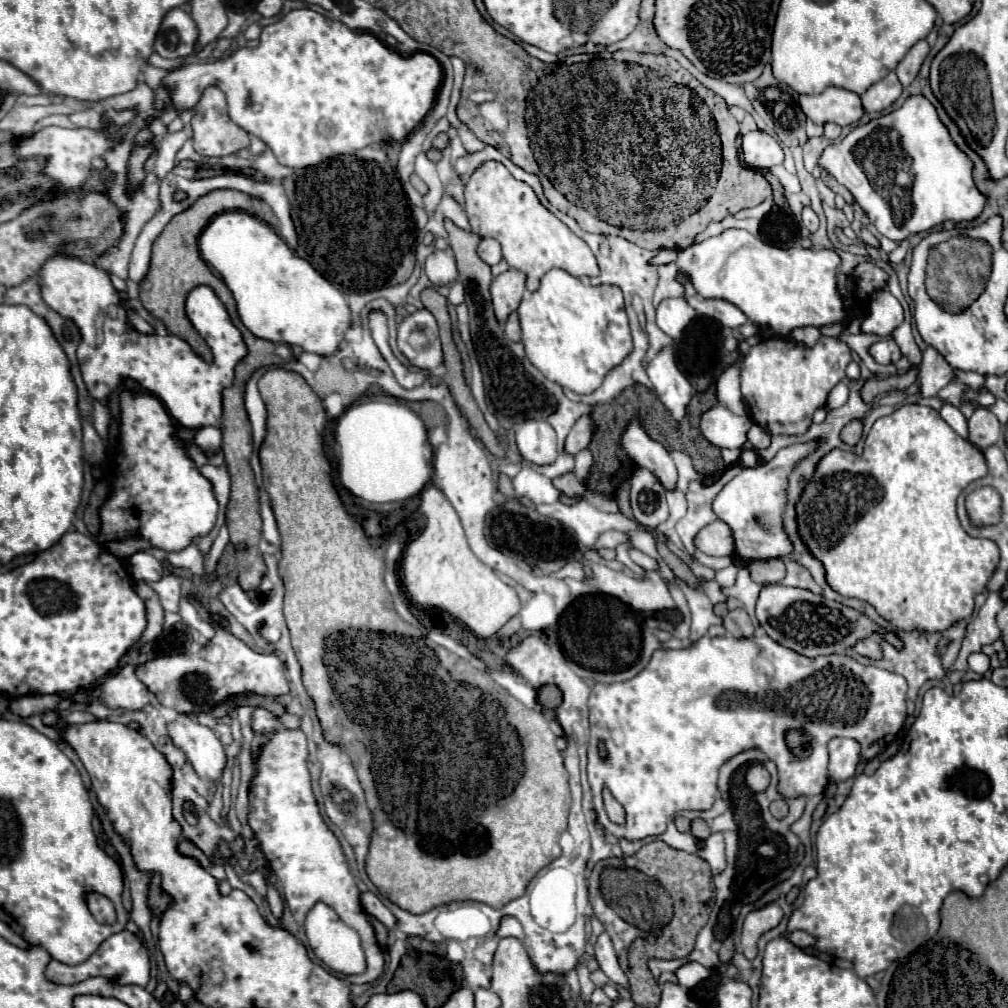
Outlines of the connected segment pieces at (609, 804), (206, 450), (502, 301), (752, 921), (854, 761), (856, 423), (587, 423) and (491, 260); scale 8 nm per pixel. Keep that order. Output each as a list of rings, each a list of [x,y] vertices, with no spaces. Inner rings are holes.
[[[603,792],[603,800],[605,800],[605,810],[607,810],[611,822],[615,822],[615,824],[625,824],[625,814],[623,814],[621,804],[619,804],[609,792]]]
[[[201,428],[201,430],[197,430],[195,446],[207,458],[213,458],[221,450],[221,430],[219,428]]]
[[[511,268],[503,274],[499,274],[491,282],[493,308],[495,308],[495,316],[501,324],[505,324],[509,314],[513,310],[517,310],[523,294],[525,294],[525,280],[527,280],[527,276],[523,272]]]
[[[771,902],[759,910],[753,910],[747,914],[743,922],[743,934],[741,934],[741,948],[745,958],[753,960],[757,956],[757,942],[763,932],[775,928],[783,918],[783,910],[777,902]]]
[[[833,738],[829,742],[829,782],[839,784],[851,778],[861,758],[861,744],[853,738]]]
[[[853,420],[849,422],[843,430],[841,430],[841,440],[849,446],[855,446],[861,440],[861,432],[863,432],[863,424],[861,420]]]
[[[583,416],[569,432],[567,440],[565,440],[565,454],[577,454],[579,450],[587,448],[591,442],[591,434],[593,434],[593,424],[589,416]]]
[[[495,240],[495,244],[479,244],[479,248],[477,248],[477,254],[479,254],[479,258],[485,262],[485,264],[489,264],[489,266],[495,266],[495,264],[499,264],[501,262],[501,254],[497,252],[497,248],[501,248],[501,244]]]

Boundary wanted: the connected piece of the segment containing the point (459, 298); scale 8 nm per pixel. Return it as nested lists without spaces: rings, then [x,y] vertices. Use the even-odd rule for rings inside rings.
[[[459,280],[453,284],[453,288],[451,288],[451,292],[449,292],[447,300],[449,300],[449,302],[453,302],[455,306],[457,306],[457,304],[461,304],[461,302],[464,302],[465,287],[461,282],[459,282]]]

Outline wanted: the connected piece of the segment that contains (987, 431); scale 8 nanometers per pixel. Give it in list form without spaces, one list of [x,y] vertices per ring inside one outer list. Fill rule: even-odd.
[[[979,406],[969,418],[969,442],[979,450],[985,450],[991,444],[1001,444],[1001,428],[989,426],[989,410]]]

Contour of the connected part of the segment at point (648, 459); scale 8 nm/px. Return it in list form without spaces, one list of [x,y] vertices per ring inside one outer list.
[[[631,420],[623,438],[623,448],[629,458],[637,464],[647,468],[657,476],[657,480],[665,486],[665,490],[677,488],[677,468],[669,452],[655,440],[651,440],[645,430],[641,428],[639,420]]]

